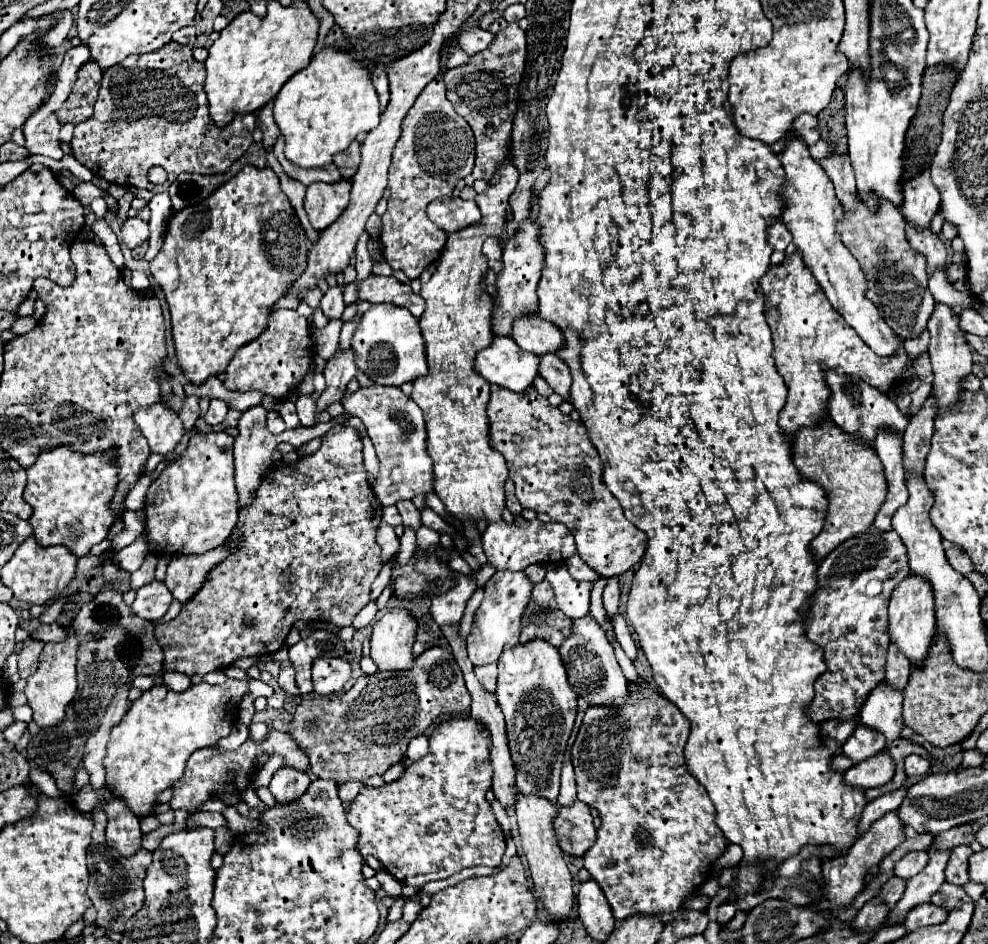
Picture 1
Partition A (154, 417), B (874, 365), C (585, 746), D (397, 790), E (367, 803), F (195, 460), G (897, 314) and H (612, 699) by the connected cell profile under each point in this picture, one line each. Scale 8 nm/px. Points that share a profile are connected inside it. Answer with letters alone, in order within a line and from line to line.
A
B
C
D E
F
G
H

